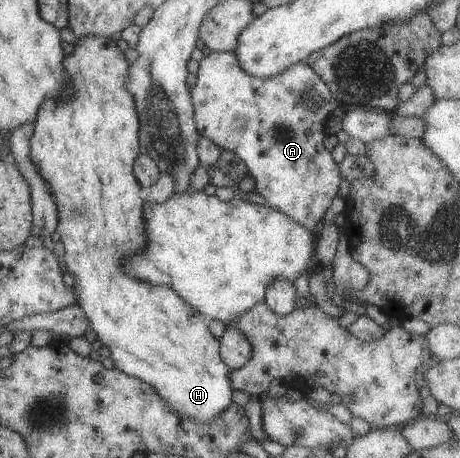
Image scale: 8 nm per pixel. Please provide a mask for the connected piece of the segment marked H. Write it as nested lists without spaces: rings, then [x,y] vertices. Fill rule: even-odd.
[[[83,36],[79,37],[76,44],[73,44],[73,52],[67,56],[65,60],[65,66],[67,66],[67,72],[69,72],[69,78],[71,78],[71,86],[73,86],[73,96],[71,96],[71,102],[67,104],[53,104],[51,100],[47,100],[43,104],[43,108],[39,110],[39,116],[37,116],[37,122],[35,122],[35,128],[29,141],[29,158],[33,161],[33,164],[39,171],[39,174],[43,177],[43,180],[50,186],[52,195],[55,196],[57,210],[59,210],[59,226],[58,233],[61,236],[60,240],[63,240],[63,248],[65,248],[65,264],[67,264],[67,272],[75,278],[75,284],[73,285],[73,292],[75,292],[75,298],[77,298],[77,305],[83,308],[85,316],[89,318],[91,322],[91,329],[95,330],[98,340],[101,344],[105,344],[111,352],[111,360],[115,364],[114,368],[125,372],[127,376],[135,376],[141,380],[141,382],[147,382],[149,386],[155,388],[155,392],[167,402],[169,410],[171,412],[177,412],[181,417],[191,418],[196,424],[205,424],[205,422],[211,422],[213,416],[221,414],[227,406],[232,402],[231,395],[233,394],[234,388],[231,386],[231,380],[229,380],[230,368],[223,362],[220,354],[220,340],[217,340],[213,334],[209,331],[208,320],[204,315],[201,314],[196,308],[189,306],[175,292],[171,290],[169,286],[153,286],[149,282],[143,282],[143,280],[135,280],[127,274],[123,274],[123,260],[135,256],[135,254],[141,254],[147,246],[147,236],[145,236],[145,220],[143,220],[143,200],[144,189],[135,178],[134,173],[134,162],[139,154],[139,116],[137,116],[137,108],[135,108],[135,100],[133,96],[127,92],[125,88],[125,80],[127,80],[127,74],[131,72],[131,63],[127,62],[127,58],[111,37],[105,36]]]

